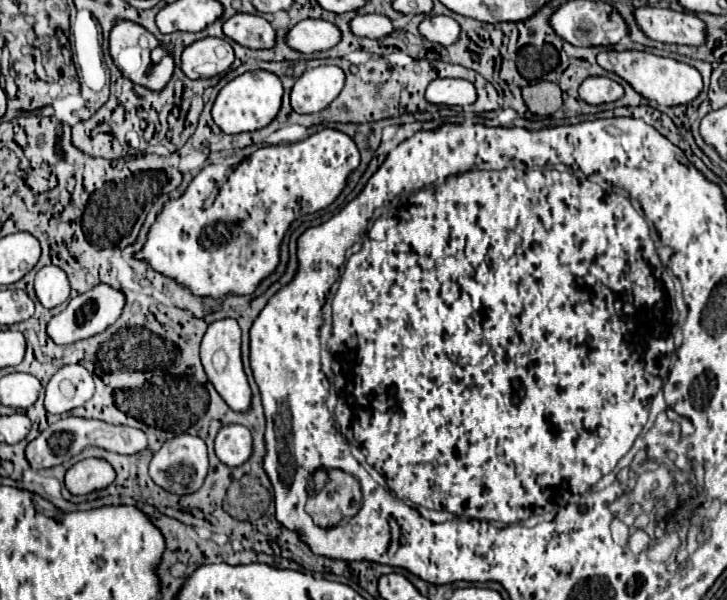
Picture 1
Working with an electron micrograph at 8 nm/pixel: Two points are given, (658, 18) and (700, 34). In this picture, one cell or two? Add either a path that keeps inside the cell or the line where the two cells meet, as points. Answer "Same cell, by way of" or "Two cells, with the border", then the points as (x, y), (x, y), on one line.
Same cell, by way of (659, 23)

